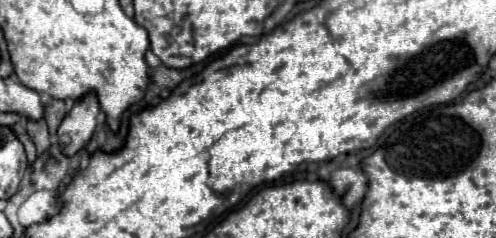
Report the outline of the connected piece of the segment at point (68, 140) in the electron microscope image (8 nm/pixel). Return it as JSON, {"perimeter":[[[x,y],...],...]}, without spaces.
{"perimeter":[[[92,91],[74,103],[74,107],[66,113],[64,121],[58,127],[62,153],[74,155],[88,143],[88,139],[96,129],[98,111],[100,111],[100,105]]]}

